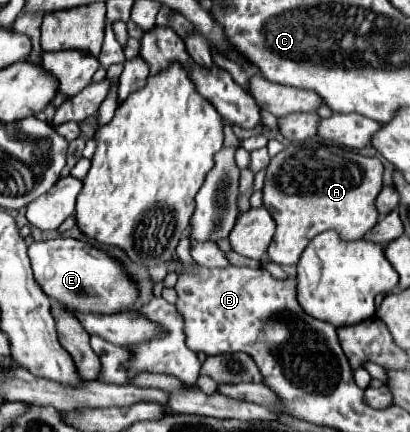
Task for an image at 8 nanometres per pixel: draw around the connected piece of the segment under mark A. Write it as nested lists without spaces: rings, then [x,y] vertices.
[[[317,139],[291,143],[271,159],[263,185],[263,205],[277,221],[275,239],[267,249],[269,259],[277,265],[297,265],[309,241],[329,229],[341,233],[341,239],[347,241],[361,239],[379,219],[375,199],[381,187],[383,165],[375,157],[363,157]]]

